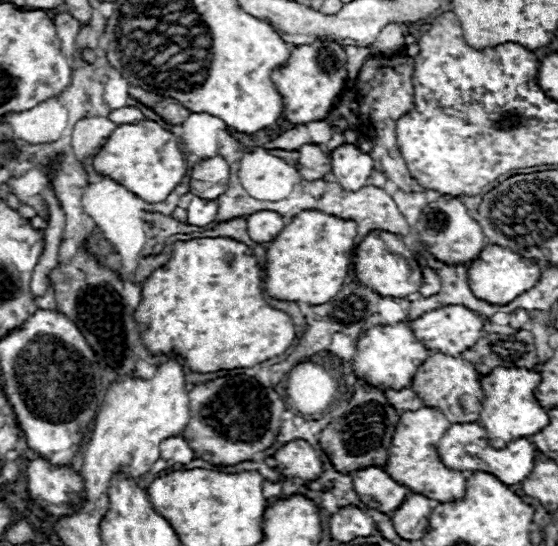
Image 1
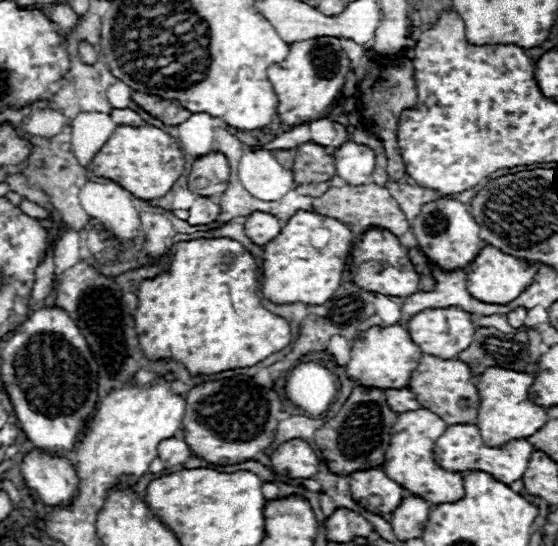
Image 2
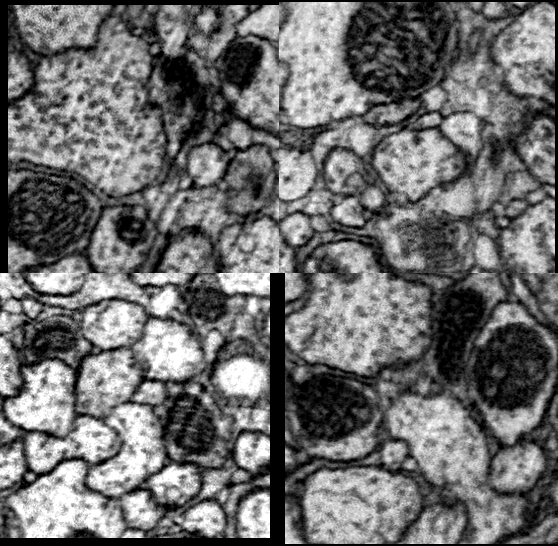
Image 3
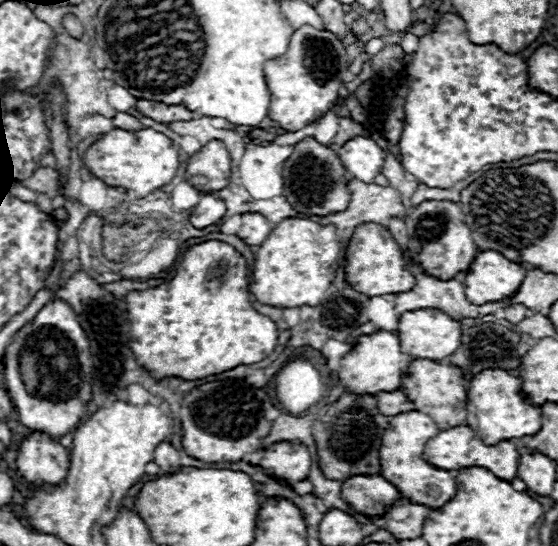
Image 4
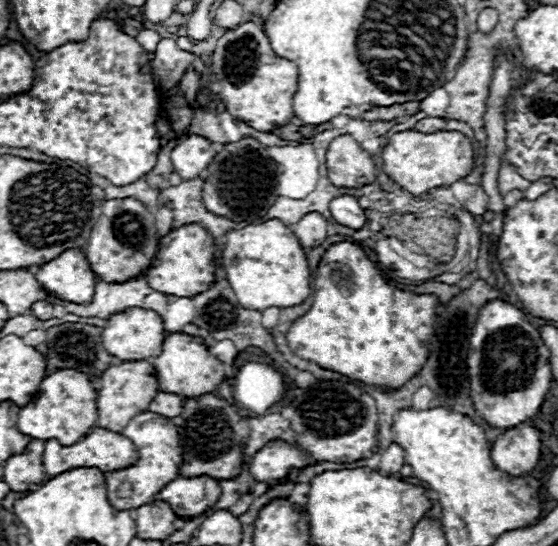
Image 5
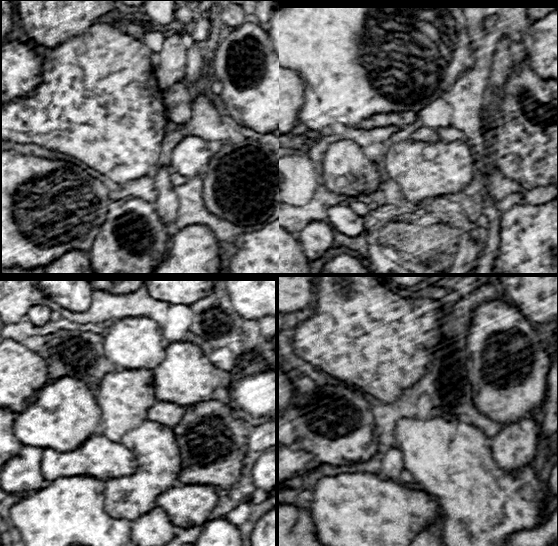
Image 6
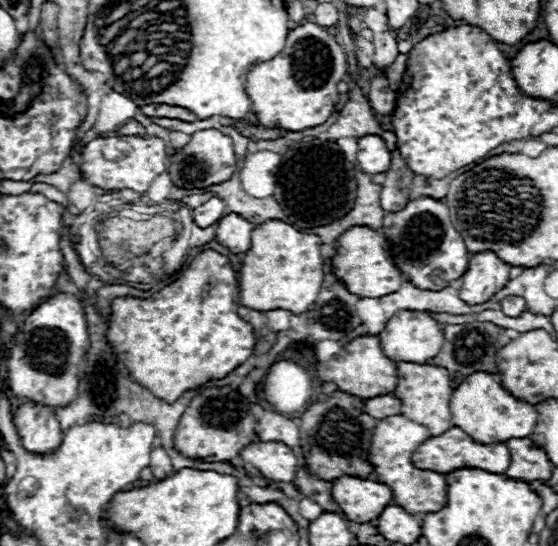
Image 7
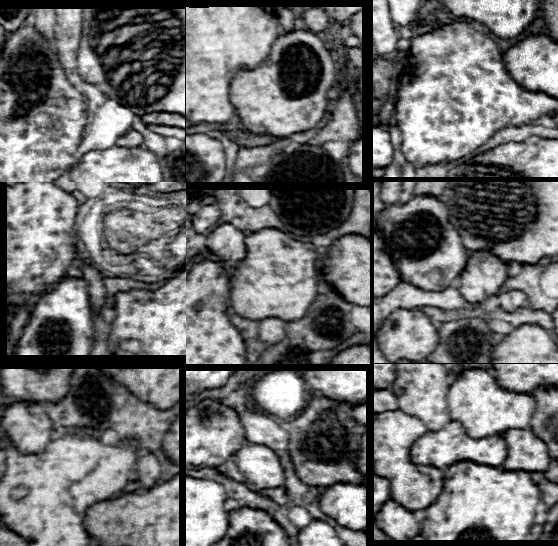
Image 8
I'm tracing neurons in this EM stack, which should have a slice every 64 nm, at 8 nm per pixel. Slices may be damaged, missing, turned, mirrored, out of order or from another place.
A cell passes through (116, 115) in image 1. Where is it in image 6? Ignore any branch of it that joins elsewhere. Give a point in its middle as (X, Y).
(423, 135)

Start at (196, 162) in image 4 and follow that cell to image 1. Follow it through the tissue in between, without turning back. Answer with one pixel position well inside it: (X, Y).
(214, 171)

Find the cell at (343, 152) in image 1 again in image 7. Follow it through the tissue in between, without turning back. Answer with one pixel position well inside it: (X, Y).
(372, 157)

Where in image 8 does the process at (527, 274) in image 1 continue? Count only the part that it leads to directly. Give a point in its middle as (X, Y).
(480, 277)

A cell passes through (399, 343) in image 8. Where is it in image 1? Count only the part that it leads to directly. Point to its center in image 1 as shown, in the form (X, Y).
(451, 329)

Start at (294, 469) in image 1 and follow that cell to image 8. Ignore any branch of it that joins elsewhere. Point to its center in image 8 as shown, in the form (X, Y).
(256, 467)

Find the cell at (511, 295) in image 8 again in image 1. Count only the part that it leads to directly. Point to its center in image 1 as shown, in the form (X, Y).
(518, 318)

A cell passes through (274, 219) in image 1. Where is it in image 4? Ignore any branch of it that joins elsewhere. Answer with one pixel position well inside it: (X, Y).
(254, 229)

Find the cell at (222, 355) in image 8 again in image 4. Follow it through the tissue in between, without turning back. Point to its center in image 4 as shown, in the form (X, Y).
(199, 324)

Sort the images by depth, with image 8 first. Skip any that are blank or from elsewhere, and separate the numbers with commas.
8, 7, 6, 5, 4, 3, 2, 1

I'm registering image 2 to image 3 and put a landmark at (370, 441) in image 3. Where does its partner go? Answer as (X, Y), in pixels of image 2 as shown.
(193, 443)

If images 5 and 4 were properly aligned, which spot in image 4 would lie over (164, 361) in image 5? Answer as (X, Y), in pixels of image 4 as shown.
(393, 361)

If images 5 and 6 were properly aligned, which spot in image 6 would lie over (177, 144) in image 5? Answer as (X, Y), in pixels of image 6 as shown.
(179, 144)

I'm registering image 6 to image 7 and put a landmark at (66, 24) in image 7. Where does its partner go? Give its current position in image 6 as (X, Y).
(489, 32)

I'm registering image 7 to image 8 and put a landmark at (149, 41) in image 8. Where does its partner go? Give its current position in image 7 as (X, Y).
(151, 33)

